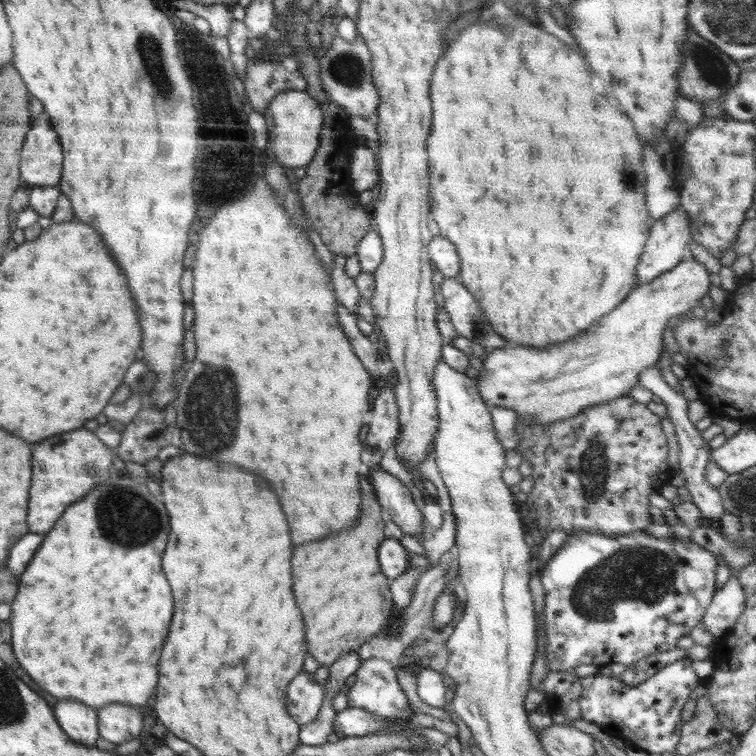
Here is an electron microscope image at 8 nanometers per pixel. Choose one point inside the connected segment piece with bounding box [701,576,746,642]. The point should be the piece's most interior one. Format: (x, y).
(727, 604)

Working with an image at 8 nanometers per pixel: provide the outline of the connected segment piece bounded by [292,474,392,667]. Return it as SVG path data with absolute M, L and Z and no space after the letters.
M364 474L360 476L360 492L362 514L352 528L322 542L296 546L292 556L292 590L304 616L307 654L318 662L318 666L332 666L342 655L358 650L372 637L384 632L392 613L390 580L383 576L377 557L380 543L385 538L385 515Z

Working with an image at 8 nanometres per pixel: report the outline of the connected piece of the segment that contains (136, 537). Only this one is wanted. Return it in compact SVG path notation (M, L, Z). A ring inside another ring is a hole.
M109 478L95 486L82 500L71 504L64 512L62 518L56 522L52 531L46 533L42 546L34 553L32 560L18 582L16 600L12 601L11 615L8 619L12 630L12 650L20 662L20 666L32 674L32 678L38 682L40 688L50 692L56 698L74 698L84 704L98 710L111 703L142 707L149 703L158 684L158 658L164 648L170 620L172 620L172 592L166 582L166 576L162 574L162 554L166 548L168 532L170 532L169 514L163 503L163 496L151 494L147 486L134 482L130 478L120 478L118 482L112 482Z

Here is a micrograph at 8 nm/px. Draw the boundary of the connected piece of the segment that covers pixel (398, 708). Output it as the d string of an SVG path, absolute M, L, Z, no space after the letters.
M370 657L370 659L363 661L355 672L355 683L350 687L350 691L346 693L348 708L362 708L370 714L378 715L385 720L387 726L409 721L414 712L410 708L404 691L398 685L396 671L397 669L392 663L384 659Z

